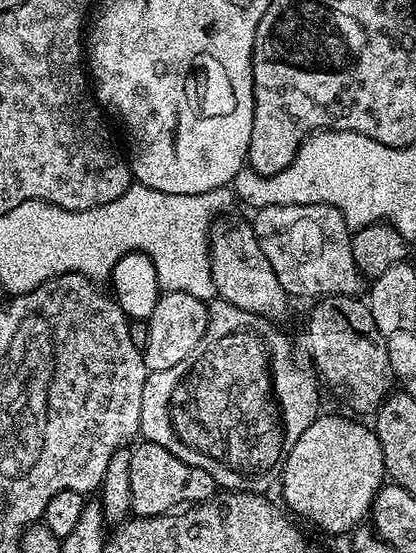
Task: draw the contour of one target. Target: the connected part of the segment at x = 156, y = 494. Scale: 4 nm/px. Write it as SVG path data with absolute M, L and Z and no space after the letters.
M140 442L136 449L131 449L130 462L130 498L132 499L131 515L163 516L171 513L172 508L183 506L199 506L205 500L217 495L218 485L206 470L198 470L198 466L190 466L182 462L182 458L174 458L170 450L162 450L162 446Z

